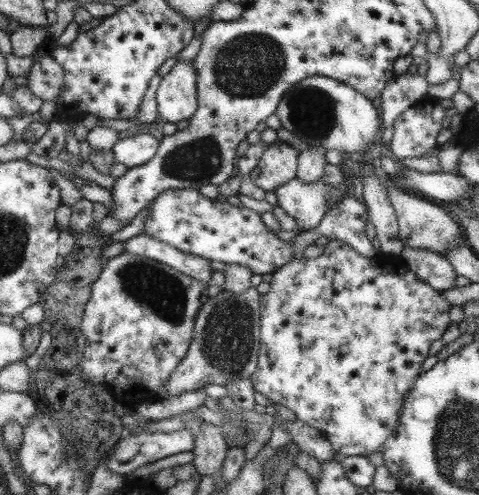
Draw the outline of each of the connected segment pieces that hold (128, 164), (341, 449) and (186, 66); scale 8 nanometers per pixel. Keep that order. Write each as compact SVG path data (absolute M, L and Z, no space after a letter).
M134 132L131 136L117 139L116 143L110 148L114 163L120 163L125 168L135 168L146 164L154 155L159 142L150 133Z
M329 239L324 251L312 259L295 259L280 266L271 273L269 290L258 297L260 311L259 350L256 370L249 377L252 388L262 394L273 404L281 404L294 412L297 420L303 421L311 428L318 430L330 444L334 456L339 459L345 456L369 456L373 452L382 452L384 442L392 435L392 430L399 420L403 399L407 391L412 389L415 379L421 373L421 362L427 358L427 349L433 340L440 338L449 326L447 305L439 291L433 290L426 282L421 282L405 264L398 259L378 253L373 258L365 258L357 254L348 244L341 240Z
M176 62L170 72L160 78L155 92L156 111L161 123L189 120L197 108L195 70L192 62Z

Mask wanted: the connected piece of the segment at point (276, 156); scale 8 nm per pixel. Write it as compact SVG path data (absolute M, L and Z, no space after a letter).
M277 139L267 147L247 178L264 190L274 192L276 186L295 178L299 151Z

